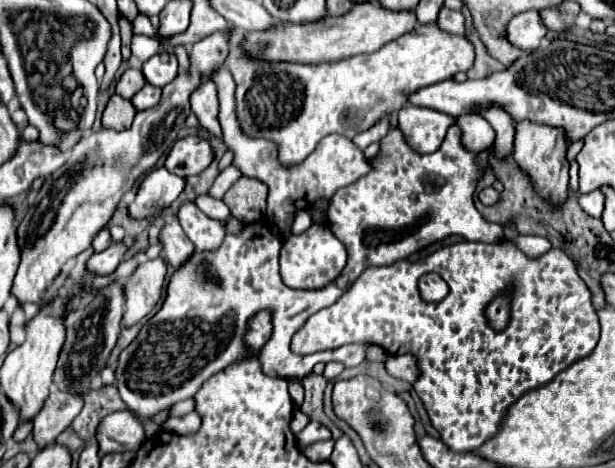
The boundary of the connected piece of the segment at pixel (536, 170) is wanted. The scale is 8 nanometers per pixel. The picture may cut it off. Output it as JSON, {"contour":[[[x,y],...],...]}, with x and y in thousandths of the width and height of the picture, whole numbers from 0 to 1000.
{"contour":[[[847,259],[847,267],[841,267],[834,340],[854,370],[860,370],[876,417],[899,434],[912,434],[915,425],[922,425],[922,391],[925,391],[922,318],[925,306],[919,306],[919,280],[912,280],[912,271],[886,271],[860,259]]]}

